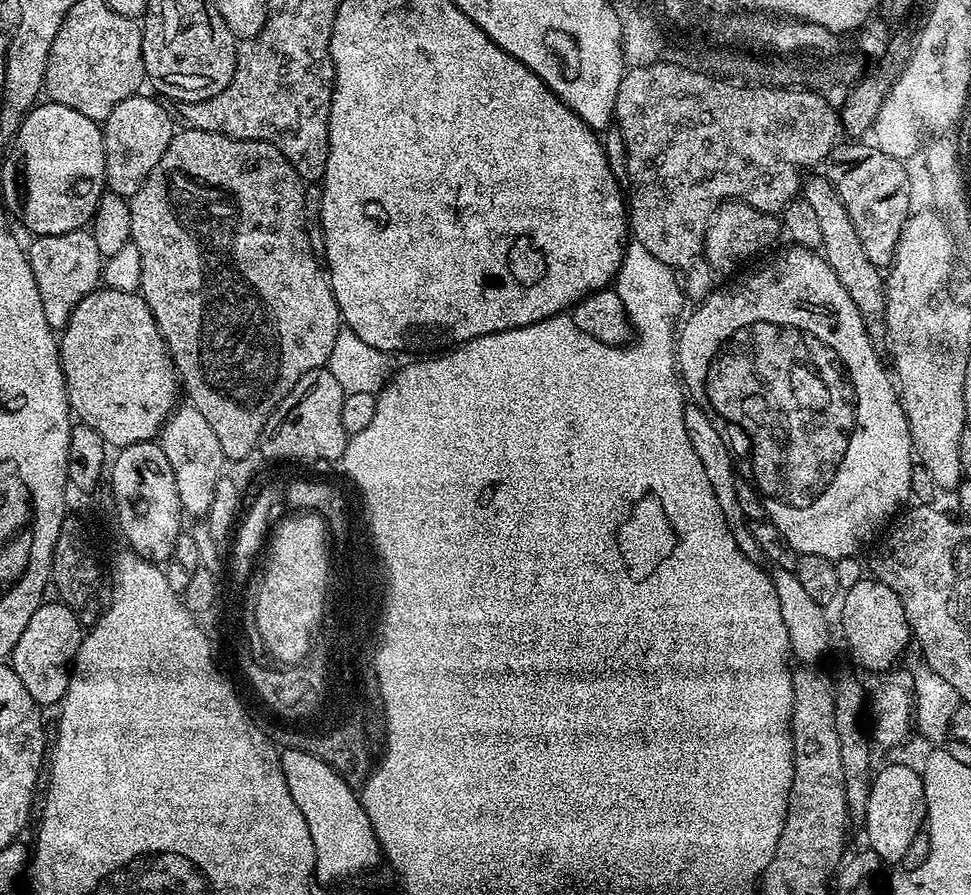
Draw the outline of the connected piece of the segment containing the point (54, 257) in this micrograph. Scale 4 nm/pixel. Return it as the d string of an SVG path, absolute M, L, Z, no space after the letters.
M88 230L38 236L31 242L33 244L27 245L26 251L30 270L34 270L34 282L38 282L46 322L53 330L63 330L70 322L70 314L74 314L78 302L101 287L102 257L98 245Z

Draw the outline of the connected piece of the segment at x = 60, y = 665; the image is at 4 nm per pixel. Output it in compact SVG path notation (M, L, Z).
M42 602L38 610L34 610L30 622L26 622L26 630L18 638L10 657L10 666L18 678L22 678L22 686L26 686L30 698L41 706L59 705L68 689L68 679L72 676L72 662L76 659L82 639L82 627L77 613L66 604L59 602Z

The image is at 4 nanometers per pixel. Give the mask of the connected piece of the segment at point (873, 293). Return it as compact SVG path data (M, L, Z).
M827 175L812 176L803 181L802 198L814 206L818 213L818 223L822 225L822 255L824 260L838 274L838 282L846 286L846 294L858 306L858 314L862 314L862 322L866 326L868 336L874 342L885 339L884 311L886 310L885 277L881 269L876 267L870 258L866 258L866 250L862 250L862 238L858 238L858 230L854 230L854 222L850 222L850 214L846 206L842 206L842 198L838 198L836 188L828 181Z

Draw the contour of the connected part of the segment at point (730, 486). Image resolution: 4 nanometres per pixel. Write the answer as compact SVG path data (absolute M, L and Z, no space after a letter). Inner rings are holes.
M689 403L685 407L684 421L686 422L686 434L690 438L690 446L694 446L698 459L702 461L702 467L706 470L706 478L710 481L710 490L714 490L714 498L718 498L718 506L722 506L722 518L726 518L726 526L730 526L730 530L734 534L734 542L738 542L738 550L742 550L742 554L746 554L746 558L750 558L750 562L763 565L766 557L762 546L758 546L758 538L754 538L751 527L746 523L742 506L738 506L736 464L732 461L734 452L725 433L723 431L720 433L721 429L718 427L717 421L711 420L694 403Z

